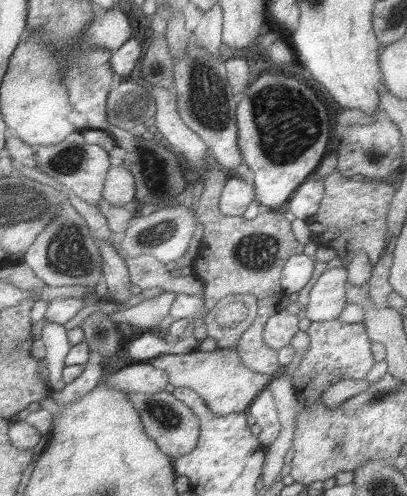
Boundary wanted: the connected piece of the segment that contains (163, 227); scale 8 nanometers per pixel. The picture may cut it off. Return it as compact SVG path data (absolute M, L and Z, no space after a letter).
M184 205L182 207L164 207L146 217L136 215L134 221L124 231L124 239L118 245L118 253L122 257L126 257L126 261L130 261L134 257L150 255L158 263L172 267L172 263L176 263L192 245L192 241L194 241L192 233L194 233L194 219L192 219L192 213L188 207L184 207Z

